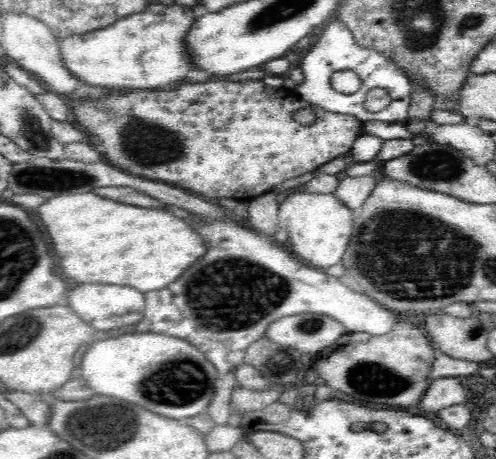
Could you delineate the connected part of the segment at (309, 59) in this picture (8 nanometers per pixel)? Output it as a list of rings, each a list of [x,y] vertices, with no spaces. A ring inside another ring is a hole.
[[[336,17],[331,19],[329,25],[324,25],[323,31],[316,36],[316,41],[308,53],[301,59],[301,71],[304,80],[297,84],[294,89],[299,97],[310,105],[316,105],[324,111],[335,114],[353,115],[359,122],[367,121],[385,121],[387,123],[402,124],[409,115],[410,93],[412,83],[410,76],[402,67],[399,67],[392,60],[388,60],[376,48],[363,47],[355,43],[351,30],[338,20]],[[345,70],[354,71],[360,79],[359,91],[345,95],[332,89],[331,79],[332,73]],[[375,87],[383,87],[387,89],[391,96],[390,106],[379,113],[370,113],[364,109],[363,102],[365,96],[371,89]]]

